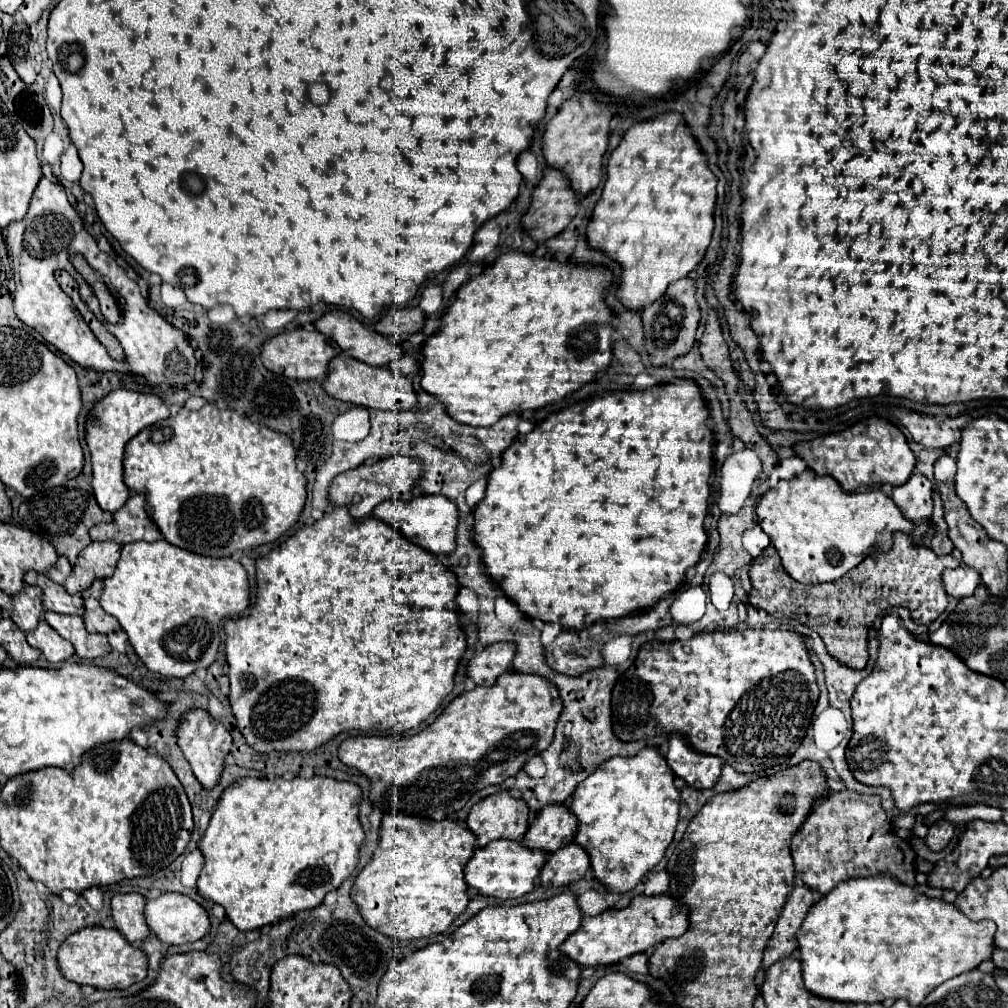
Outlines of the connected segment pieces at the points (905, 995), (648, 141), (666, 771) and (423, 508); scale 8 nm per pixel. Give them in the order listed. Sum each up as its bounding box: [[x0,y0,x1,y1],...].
[[796,873,996,1005],[588,111,718,309],[570,747,680,893],[374,495,458,555]]

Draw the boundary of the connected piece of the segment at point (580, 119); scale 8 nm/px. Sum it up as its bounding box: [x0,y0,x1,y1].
[542,91,612,195]

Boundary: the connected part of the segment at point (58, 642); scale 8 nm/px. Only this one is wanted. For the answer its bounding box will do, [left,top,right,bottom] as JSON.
[26,617,74,663]

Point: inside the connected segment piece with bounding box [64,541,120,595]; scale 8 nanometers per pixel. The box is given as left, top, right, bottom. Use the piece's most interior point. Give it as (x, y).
(98, 560)

